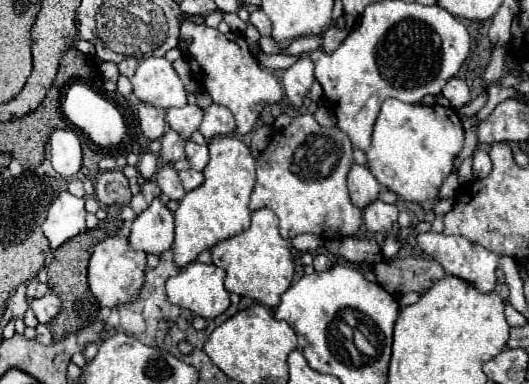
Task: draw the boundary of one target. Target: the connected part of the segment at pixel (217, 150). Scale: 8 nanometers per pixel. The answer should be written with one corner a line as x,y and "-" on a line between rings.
221,135
209,141
209,163
203,169
205,181
185,193
175,211
175,241
173,255
177,267
185,267
195,261
197,255
205,249
211,249
217,241
229,239
251,225
249,195
255,185
255,159
249,147
235,135

